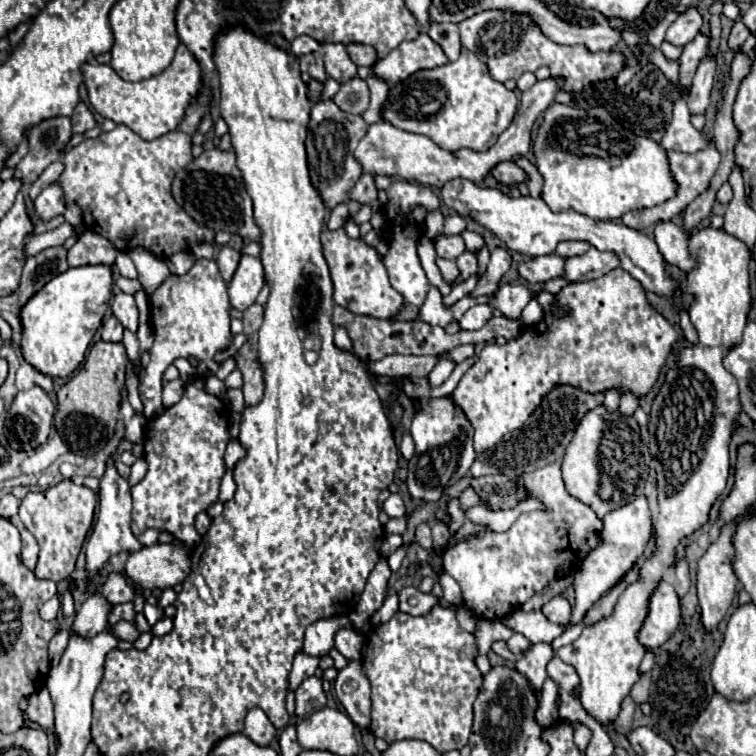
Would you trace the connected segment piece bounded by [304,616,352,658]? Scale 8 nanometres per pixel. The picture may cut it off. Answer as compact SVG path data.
M334 616L328 620L318 620L306 628L304 638L304 654L322 658L334 648L334 636L342 628L352 628L346 616Z

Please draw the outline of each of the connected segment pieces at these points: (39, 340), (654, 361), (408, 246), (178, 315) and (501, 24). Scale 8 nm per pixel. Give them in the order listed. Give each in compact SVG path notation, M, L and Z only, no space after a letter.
M78 266L52 278L24 308L22 308L22 354L42 374L52 378L70 376L80 362L106 314L112 296L114 276L112 266Z
M614 268L596 280L570 284L560 292L560 296L556 296L556 302L568 310L568 316L554 318L552 314L544 314L540 324L526 326L516 340L510 340L504 346L486 344L478 362L462 376L460 384L452 392L452 398L460 408L464 408L464 414L476 430L474 448L478 454L492 448L508 432L522 428L544 398L544 392L556 384L576 384L576 388L588 388L588 392L620 388L622 392L632 390L636 396L648 394L656 384L660 368L674 342L678 340L672 324L648 304L642 284L622 268Z
M392 180L392 184L386 188L386 194L388 194L388 202L380 208L380 212L382 212L382 218L386 220L384 236L390 244L388 244L388 252L384 254L382 262L388 270L388 278L390 278L392 288L398 290L404 298L404 306L390 320L416 320L418 312L426 300L426 294L430 290L430 282L426 278L426 272L424 272L424 268L418 260L418 252L416 252L416 246L418 246L418 240L420 240L424 228L422 228L422 224L410 220L408 214L416 206L422 206L428 212L440 210L440 200L430 188L426 188L422 184L410 184L406 180Z
M196 260L194 266L178 276L170 274L152 294L150 294L150 320L154 330L154 344L150 348L150 364L146 366L146 374L140 380L138 392L144 402L144 416L150 420L158 416L162 406L162 374L164 370L178 358L196 356L198 374L206 376L218 370L218 364L212 360L214 354L226 348L232 342L230 334L230 304L226 282L216 266L216 260Z
M480 12L460 22L462 46L474 52L490 70L490 76L498 82L508 78L520 78L524 72L534 72L540 66L548 66L552 76L566 78L566 92L580 92L584 86L608 78L616 78L624 66L622 52L590 52L584 46L560 46L548 40L528 16L516 16L512 12Z

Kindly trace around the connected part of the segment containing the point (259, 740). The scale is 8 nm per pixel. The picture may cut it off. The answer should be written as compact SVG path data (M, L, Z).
M252 708L246 716L246 728L244 734L258 746L268 746L272 742L272 738L276 736L276 728L274 724L268 720L268 716L264 714L264 710L260 708Z

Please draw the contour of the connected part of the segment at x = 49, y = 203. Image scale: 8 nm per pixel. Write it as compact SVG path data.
M60 184L46 186L40 192L40 196L34 200L34 206L36 206L36 212L40 214L40 218L44 218L44 220L64 214L66 202L64 202L64 192L62 192Z

